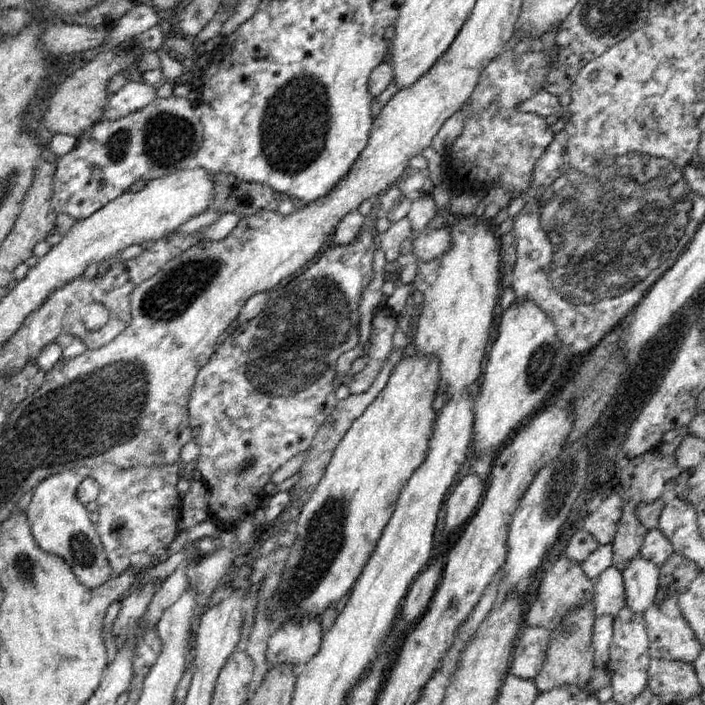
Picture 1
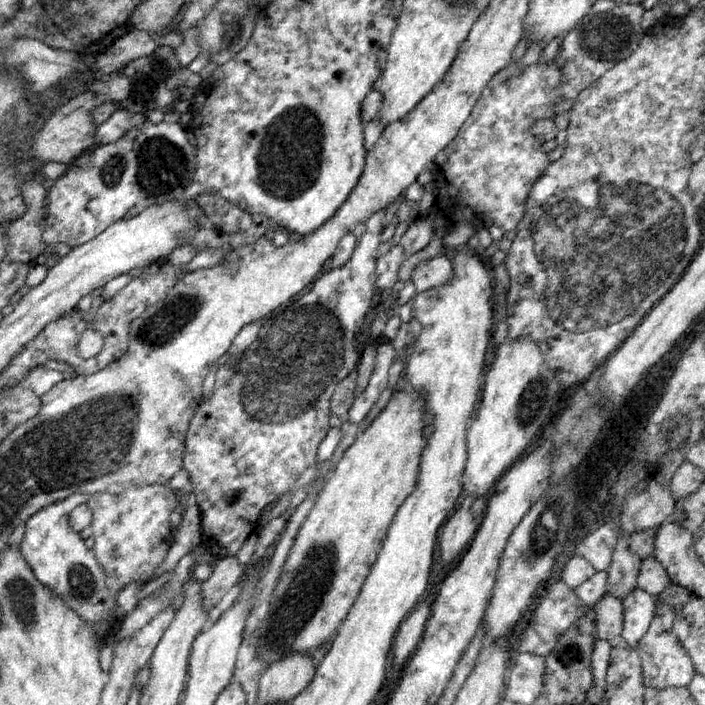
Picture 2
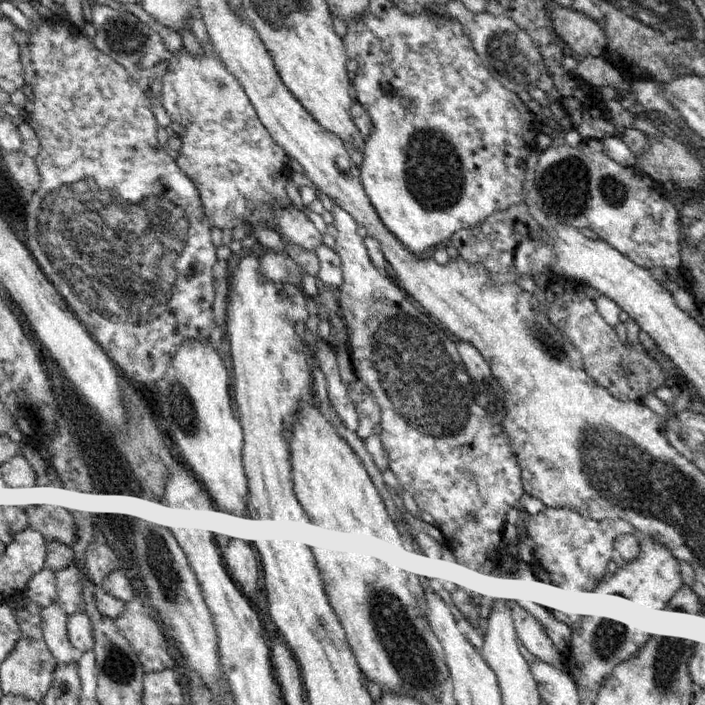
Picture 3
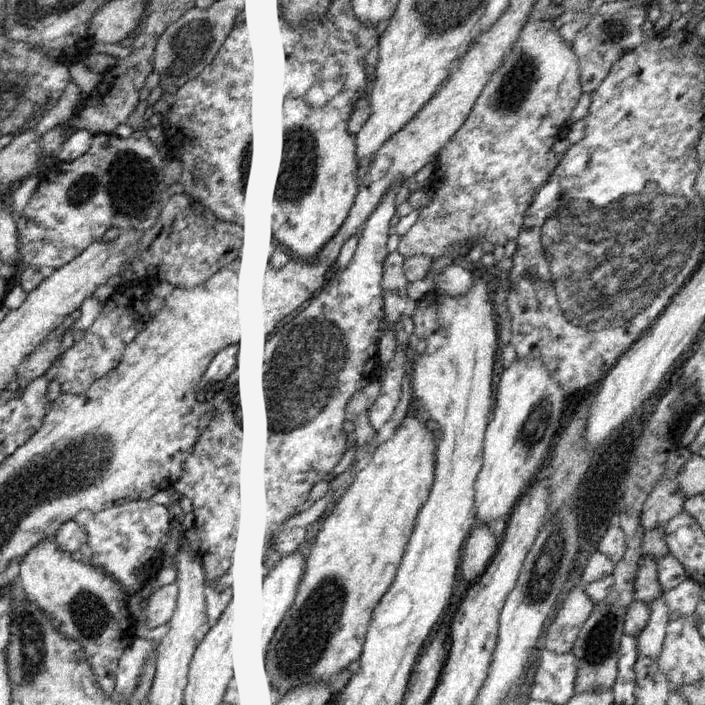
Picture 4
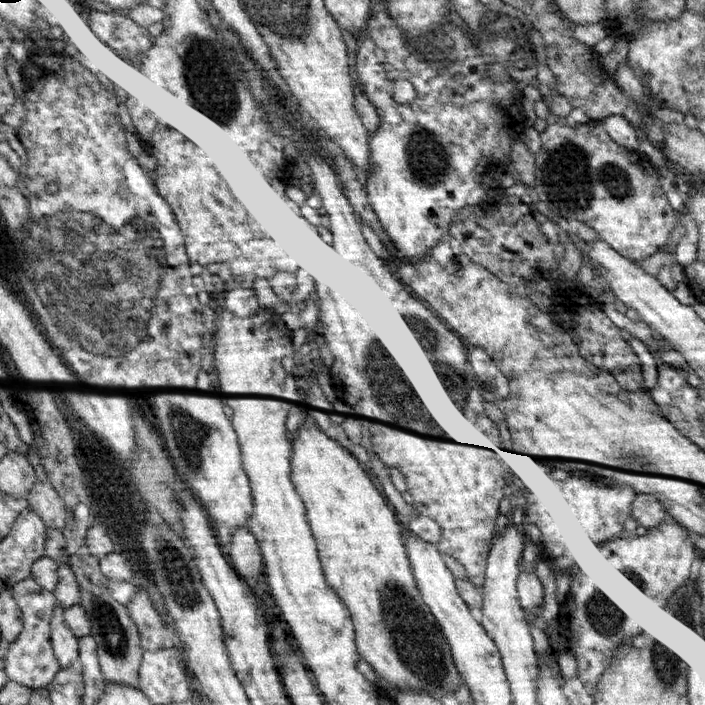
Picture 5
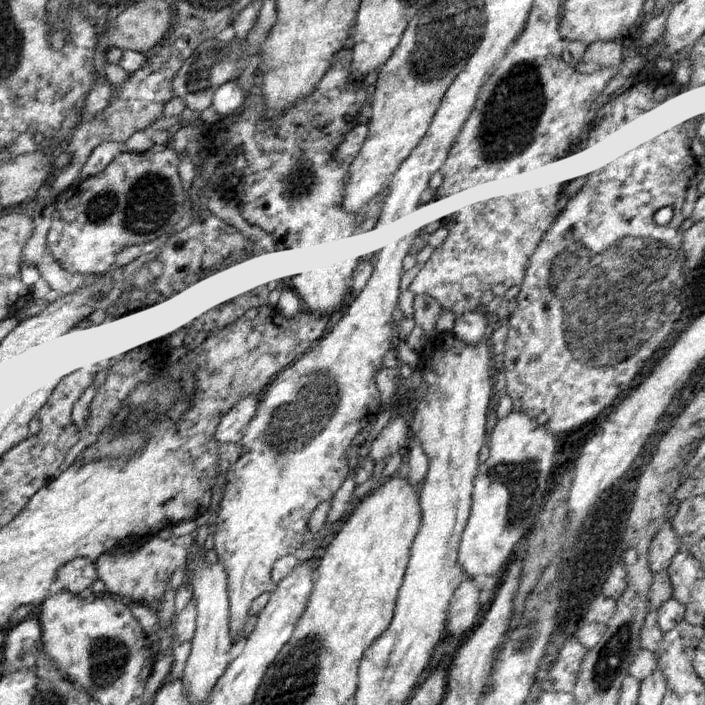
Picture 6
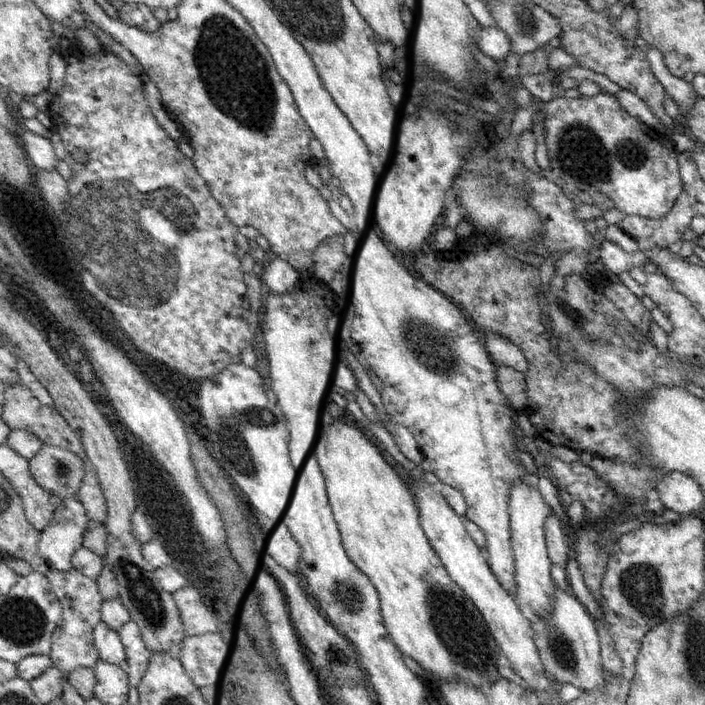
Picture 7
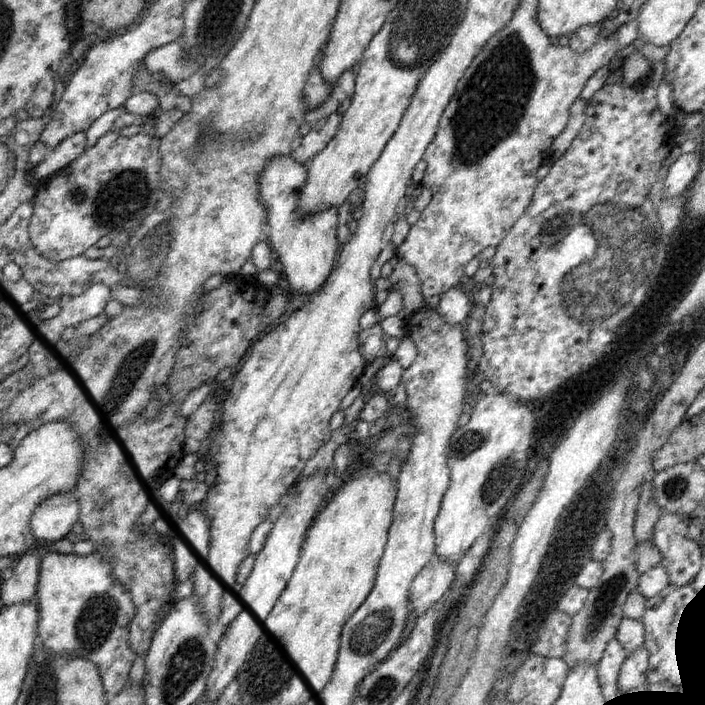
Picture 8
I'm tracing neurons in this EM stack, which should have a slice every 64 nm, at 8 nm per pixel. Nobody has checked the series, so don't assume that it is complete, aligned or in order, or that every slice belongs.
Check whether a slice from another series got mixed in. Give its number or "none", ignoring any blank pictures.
none

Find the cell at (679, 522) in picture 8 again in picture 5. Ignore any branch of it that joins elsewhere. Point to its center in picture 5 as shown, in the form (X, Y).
(10, 561)

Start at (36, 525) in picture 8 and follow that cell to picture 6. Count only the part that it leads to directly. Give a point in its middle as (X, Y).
(77, 575)

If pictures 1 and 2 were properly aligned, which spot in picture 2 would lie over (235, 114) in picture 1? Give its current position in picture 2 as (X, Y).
(230, 140)

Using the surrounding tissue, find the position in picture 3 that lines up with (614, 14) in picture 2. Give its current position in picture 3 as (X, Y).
(119, 14)

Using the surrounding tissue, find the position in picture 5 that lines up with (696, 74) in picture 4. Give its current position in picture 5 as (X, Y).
(22, 90)

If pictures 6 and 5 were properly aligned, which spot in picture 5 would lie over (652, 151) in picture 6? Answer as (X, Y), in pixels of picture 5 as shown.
(64, 121)

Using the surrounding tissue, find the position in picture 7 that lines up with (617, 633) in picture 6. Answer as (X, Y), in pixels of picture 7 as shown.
(143, 578)

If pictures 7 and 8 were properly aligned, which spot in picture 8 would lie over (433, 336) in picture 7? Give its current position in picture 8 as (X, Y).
(280, 369)

